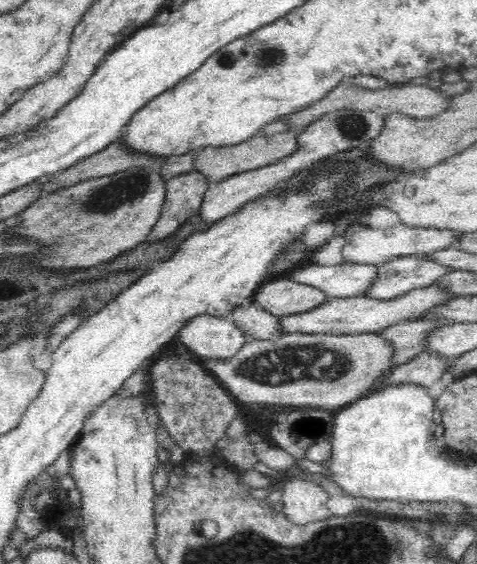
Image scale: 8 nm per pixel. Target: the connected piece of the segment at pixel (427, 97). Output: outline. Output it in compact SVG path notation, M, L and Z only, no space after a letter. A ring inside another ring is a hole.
M343 81L337 84L337 87L333 87L323 99L319 99L307 108L301 109L299 112L294 112L291 115L279 117L278 119L280 119L281 122L285 122L286 127L288 127L289 130L293 130L293 133L299 134L301 132L301 126L308 126L314 120L326 115L327 112L352 109L371 111L385 117L389 114L401 114L407 115L410 118L427 118L437 116L441 111L445 111L447 105L449 105L449 98L450 97L439 92L437 88L429 88L426 85L420 86L407 83L401 85L401 87L389 86L385 89L370 90L349 81Z

